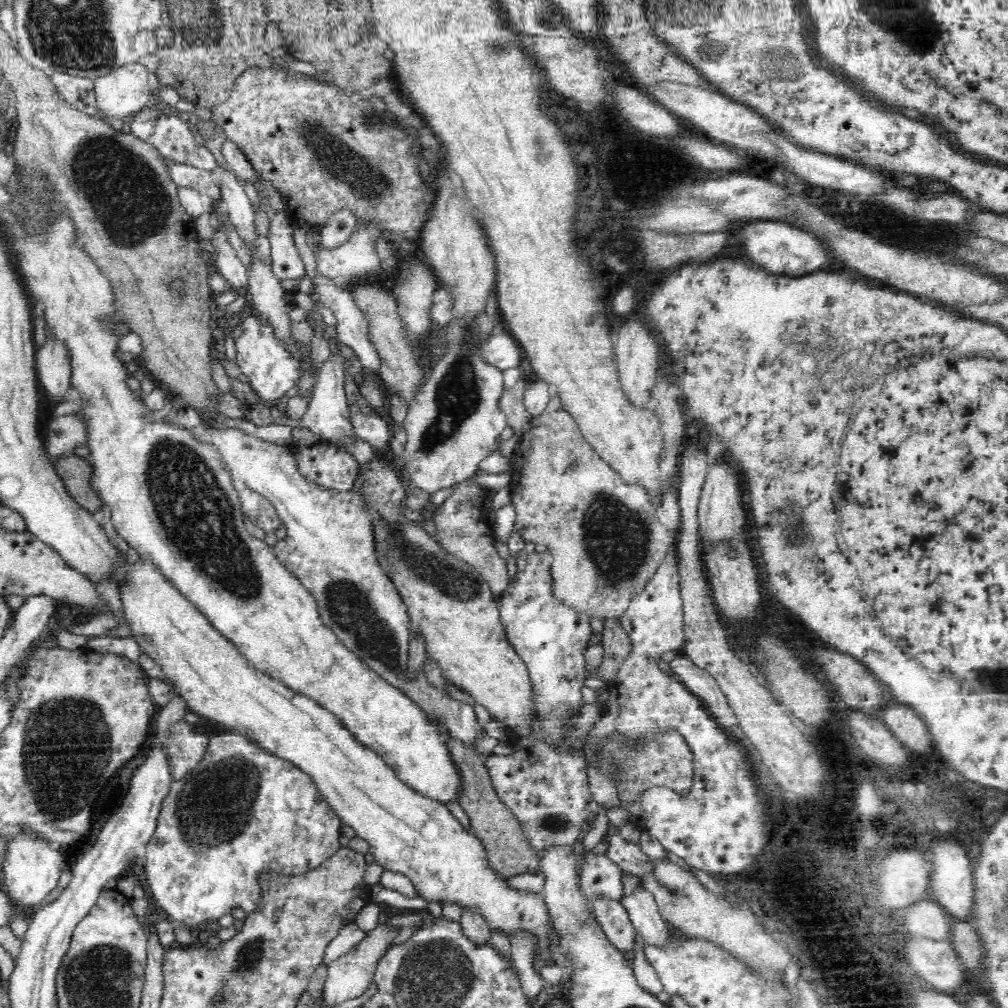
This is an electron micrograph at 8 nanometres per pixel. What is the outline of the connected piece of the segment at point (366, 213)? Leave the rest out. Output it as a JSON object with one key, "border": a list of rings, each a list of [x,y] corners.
{"border":[[[275,64],[272,68],[268,68],[268,70],[262,70],[257,68],[257,66],[248,68],[248,71],[244,72],[239,80],[236,80],[232,96],[230,96],[226,102],[210,105],[208,110],[210,110],[210,114],[212,114],[212,121],[226,130],[227,138],[239,146],[240,150],[247,156],[254,170],[258,172],[264,180],[268,180],[268,182],[282,194],[283,201],[288,201],[290,210],[285,213],[288,213],[290,220],[294,222],[294,228],[306,224],[308,228],[320,229],[324,221],[335,210],[339,208],[350,208],[356,213],[359,224],[369,223],[370,221],[374,221],[375,223],[378,221],[378,223],[382,225],[382,229],[384,229],[385,236],[391,241],[393,241],[391,234],[397,232],[398,234],[402,234],[403,239],[418,243],[421,226],[428,216],[426,213],[420,213],[420,209],[427,206],[427,204],[424,204],[424,200],[426,200],[426,196],[428,196],[428,189],[422,190],[420,185],[422,181],[428,184],[428,178],[426,175],[419,174],[417,169],[417,152],[413,150],[413,146],[420,142],[417,142],[415,132],[407,132],[405,128],[397,126],[398,123],[388,115],[382,97],[375,95],[371,98],[364,98],[360,95],[354,95],[353,93],[349,94],[338,86],[328,85],[325,82],[319,81],[315,76],[292,74],[285,70],[285,68],[281,68],[281,65]]]}

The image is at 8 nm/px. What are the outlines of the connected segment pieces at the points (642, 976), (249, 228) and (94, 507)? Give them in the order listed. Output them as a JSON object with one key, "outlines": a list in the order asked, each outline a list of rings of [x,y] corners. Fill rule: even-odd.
{"outlines":[[[[638,930],[634,931],[634,946],[633,946],[633,971],[636,975],[637,981],[639,985],[648,992],[657,995],[658,993],[663,991],[663,984],[656,972],[656,969],[650,964],[648,958],[646,956],[646,940],[644,936],[638,932]]],[[[216,165],[212,174],[220,185],[224,204],[230,213],[232,223],[236,225],[238,233],[246,241],[248,249],[252,248],[252,242],[256,242],[258,232],[254,224],[254,213],[250,198],[244,191],[243,182],[236,177],[236,173],[229,168]]],[[[76,454],[68,455],[54,463],[54,468],[67,492],[82,508],[92,514],[104,508],[103,498],[93,484],[95,467],[88,459]]]]}

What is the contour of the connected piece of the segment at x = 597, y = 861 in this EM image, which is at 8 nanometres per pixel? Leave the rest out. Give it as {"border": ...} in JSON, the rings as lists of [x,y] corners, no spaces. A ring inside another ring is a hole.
{"border":[[[590,849],[590,850],[588,850],[588,852],[586,852],[586,854],[584,854],[584,856],[582,856],[580,887],[582,887],[582,893],[584,893],[584,895],[586,895],[586,897],[588,897],[588,901],[590,901],[590,908],[592,908],[591,900],[594,897],[597,897],[598,895],[608,895],[610,897],[614,897],[614,899],[616,899],[616,901],[619,900],[619,898],[621,897],[622,889],[623,889],[622,888],[622,881],[621,881],[621,872],[622,872],[622,869],[614,861],[612,861],[612,859],[608,858],[608,855],[606,855],[606,854],[594,854],[594,852],[592,852],[592,849]]]}

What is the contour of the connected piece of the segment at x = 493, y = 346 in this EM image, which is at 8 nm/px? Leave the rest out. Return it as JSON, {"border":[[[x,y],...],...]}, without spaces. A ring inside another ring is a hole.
{"border":[[[501,329],[501,334],[492,336],[482,345],[482,357],[501,371],[519,367],[523,355],[522,345],[504,329]]]}

